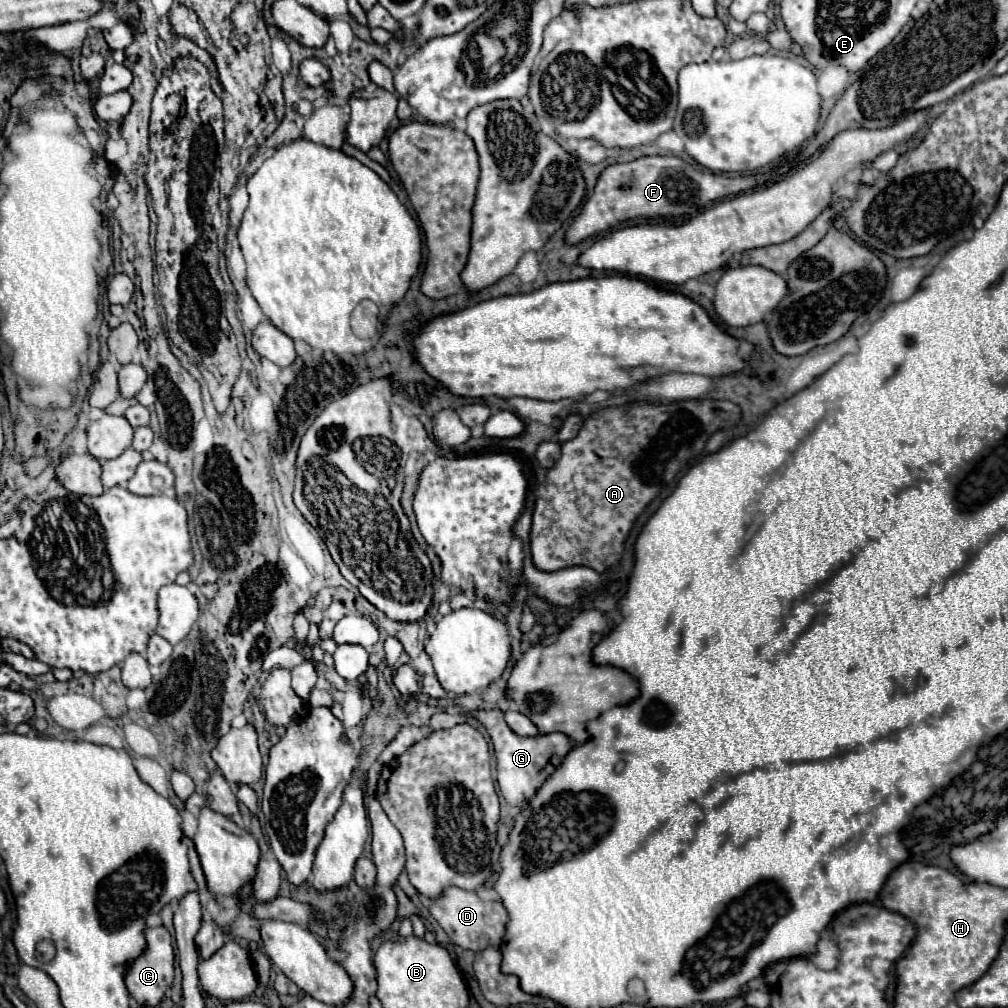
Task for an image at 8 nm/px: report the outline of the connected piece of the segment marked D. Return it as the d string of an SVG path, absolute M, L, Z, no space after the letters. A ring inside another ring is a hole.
M454 885L446 887L438 899L432 899L430 915L448 933L452 943L456 943L456 945L460 945L464 949L472 949L472 951L480 951L480 949L484 949L488 945L498 945L502 941L506 921L508 921L508 913L502 907L502 903L498 903L498 901L488 901L486 903L476 893L458 889ZM482 939L486 941L484 945L482 945Z

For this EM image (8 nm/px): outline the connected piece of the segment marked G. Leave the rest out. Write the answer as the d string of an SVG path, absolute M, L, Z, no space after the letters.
M498 709L478 711L478 713L474 713L474 717L488 729L488 733L492 737L496 763L498 763L498 783L500 783L500 791L502 791L504 799L516 807L526 807L526 803L534 797L536 789L548 779L548 775L552 775L556 765L560 765L564 755L572 749L570 739L562 733L520 737L508 729L504 715Z

